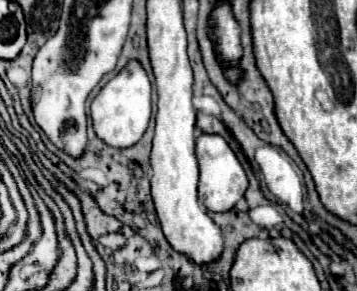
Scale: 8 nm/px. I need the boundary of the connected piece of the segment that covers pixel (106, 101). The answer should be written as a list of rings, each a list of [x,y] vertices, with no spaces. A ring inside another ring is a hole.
[[[129,62],[101,88],[91,102],[91,120],[95,134],[113,148],[129,148],[141,140],[151,120],[151,82],[139,62]]]

